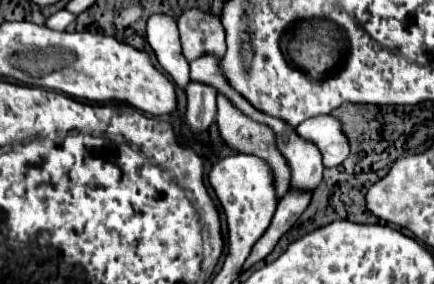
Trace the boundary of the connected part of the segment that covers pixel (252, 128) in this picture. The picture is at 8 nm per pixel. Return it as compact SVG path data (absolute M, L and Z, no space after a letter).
M217 98L217 126L219 126L219 134L223 138L223 142L239 152L239 154L253 154L263 158L271 172L273 172L273 186L275 186L275 196L277 200L283 198L287 194L287 166L283 166L283 158L279 158L279 150L275 150L275 138L271 138L271 130L267 130L267 126L259 124L259 122L251 122L251 118L243 118L243 114L239 114L235 110L235 106L231 106L231 102L227 102L227 98Z

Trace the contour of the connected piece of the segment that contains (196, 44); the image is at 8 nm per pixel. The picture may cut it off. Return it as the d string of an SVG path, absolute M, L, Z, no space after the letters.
M187 10L177 24L187 62L193 62L205 54L211 54L217 60L225 56L225 30L219 18L207 18L201 10Z

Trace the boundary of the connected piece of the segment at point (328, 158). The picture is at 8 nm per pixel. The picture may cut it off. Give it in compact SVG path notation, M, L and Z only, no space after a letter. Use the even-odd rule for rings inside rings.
M329 114L301 122L295 132L299 138L313 142L319 148L325 168L339 166L349 156L349 142L341 132L339 122L335 122L335 118L331 118Z

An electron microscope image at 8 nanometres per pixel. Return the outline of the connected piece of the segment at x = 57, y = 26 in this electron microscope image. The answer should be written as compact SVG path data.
M59 10L59 12L53 14L51 18L47 18L45 26L51 28L51 30L59 30L59 32L63 32L73 20L75 20L75 16L73 16L71 12L67 12L67 10Z

